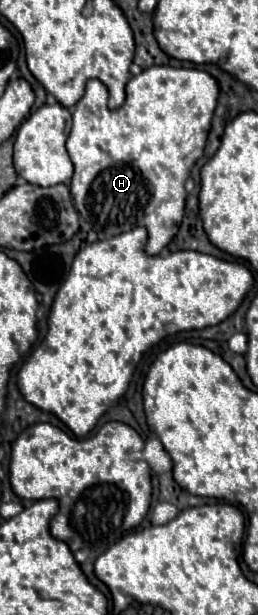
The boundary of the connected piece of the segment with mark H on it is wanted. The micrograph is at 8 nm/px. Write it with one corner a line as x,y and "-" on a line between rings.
152,66
142,70
138,76
132,76
128,82
128,94
126,94
126,102
116,108
116,110
108,110
106,102
108,102
108,90
100,80
88,80
86,84
86,92
80,98
80,102
74,106
72,110
72,130
70,136
66,140
66,148
70,154
70,160
74,164
74,176
70,180
70,194
74,198
74,206
78,210
78,214
102,236
116,236
122,232
128,232
136,226
144,226
148,230
148,244
146,244
146,254
148,256
156,256
178,232
178,226
182,222
184,216
184,200
186,200
186,190
184,190
184,182
188,178
190,168
194,166
194,162
202,156
204,152
204,144
206,144
206,136
210,130
210,120
216,108
216,98
218,98
218,82
204,70
196,70
196,68
172,68
172,66

